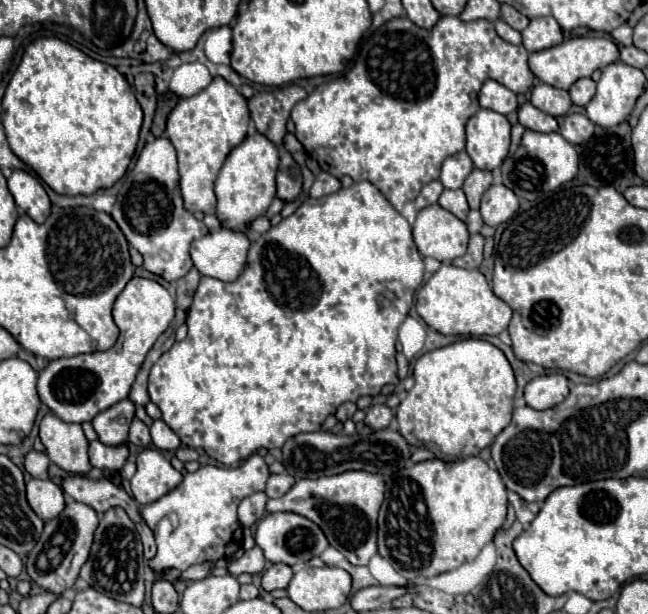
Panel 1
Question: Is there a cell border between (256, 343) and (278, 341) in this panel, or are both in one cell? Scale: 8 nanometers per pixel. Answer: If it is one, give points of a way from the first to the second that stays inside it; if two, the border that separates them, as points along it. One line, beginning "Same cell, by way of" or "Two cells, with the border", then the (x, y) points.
Same cell, by way of (266, 333)

